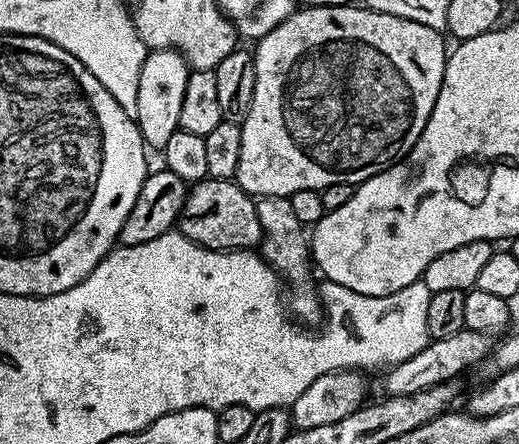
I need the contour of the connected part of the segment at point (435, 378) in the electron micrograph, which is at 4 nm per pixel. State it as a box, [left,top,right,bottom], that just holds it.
[382,329,492,397]

